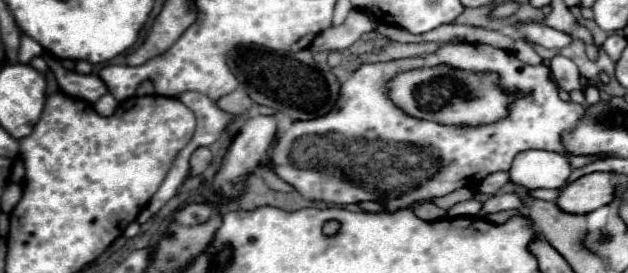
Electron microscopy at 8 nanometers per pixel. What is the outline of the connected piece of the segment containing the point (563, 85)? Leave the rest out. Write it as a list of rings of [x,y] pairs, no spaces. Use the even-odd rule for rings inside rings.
[[[558,55],[550,61],[550,69],[552,69],[552,75],[554,75],[556,83],[560,85],[560,89],[564,89],[564,91],[580,89],[580,73],[578,73],[578,67],[570,59]]]

